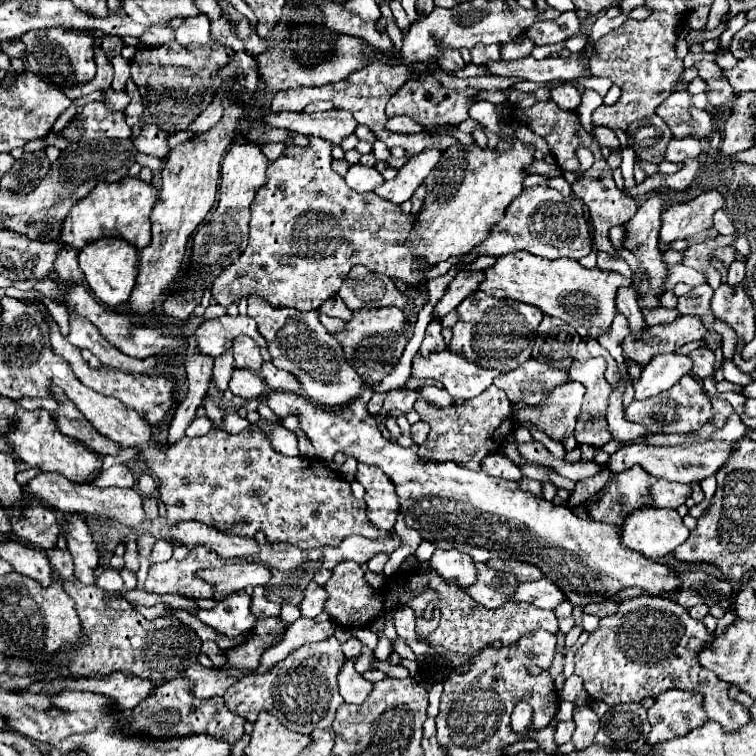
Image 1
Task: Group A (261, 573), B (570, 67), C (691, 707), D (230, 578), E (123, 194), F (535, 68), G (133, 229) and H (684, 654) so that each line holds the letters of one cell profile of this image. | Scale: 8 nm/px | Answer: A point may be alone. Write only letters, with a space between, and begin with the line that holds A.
A D
B F
C
E G
H

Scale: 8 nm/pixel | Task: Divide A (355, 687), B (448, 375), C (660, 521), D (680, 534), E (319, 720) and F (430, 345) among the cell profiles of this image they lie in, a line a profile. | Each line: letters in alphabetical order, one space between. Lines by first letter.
A
B
C D
E
F

